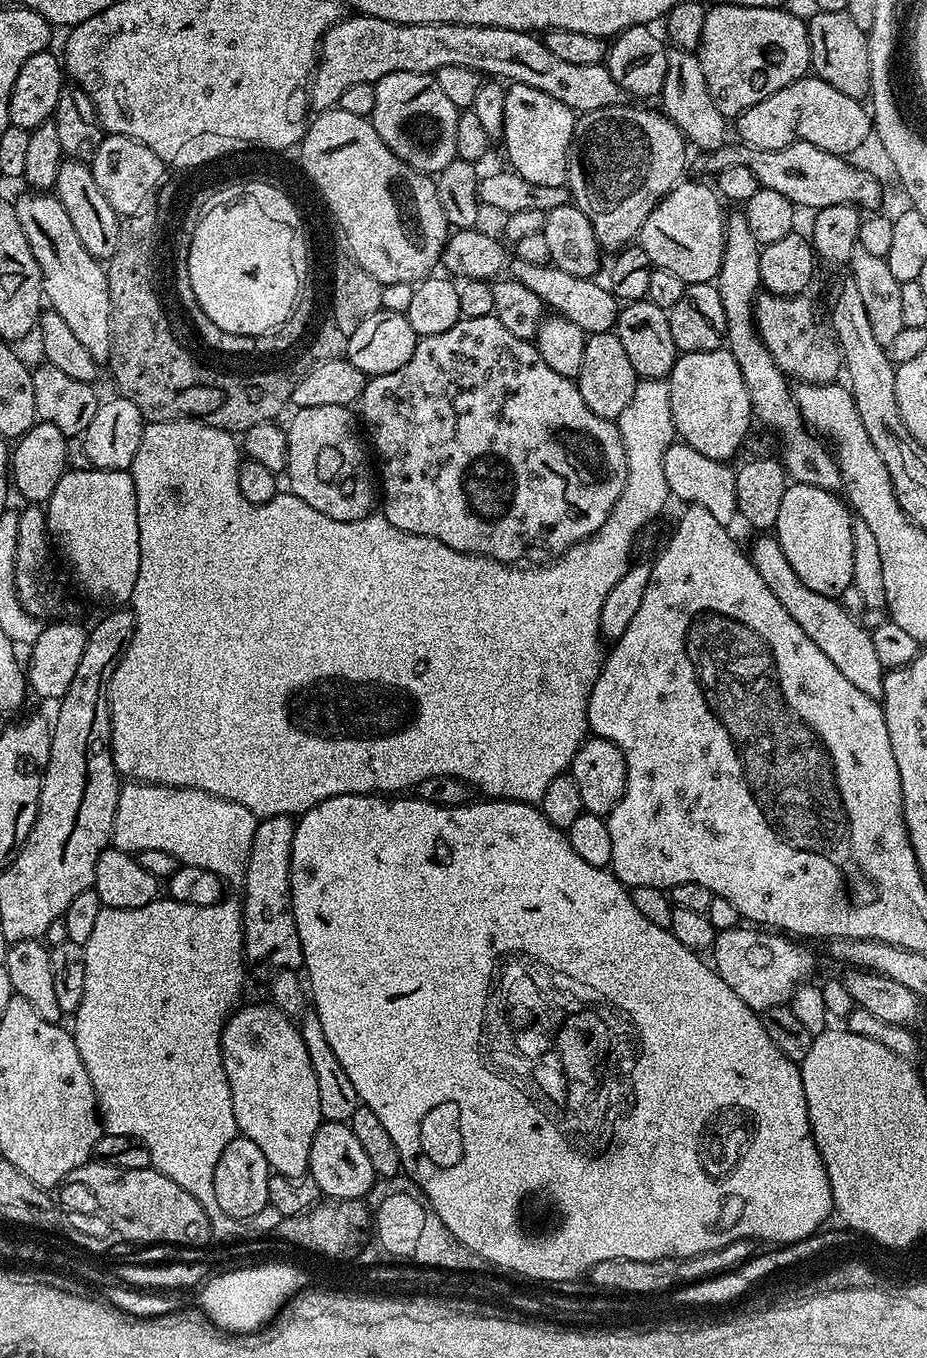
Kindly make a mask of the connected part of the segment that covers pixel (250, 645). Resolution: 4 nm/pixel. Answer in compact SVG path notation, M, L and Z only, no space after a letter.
M641 379L634 390L634 398L626 402L626 410L614 421L620 432L620 437L626 450L626 486L614 506L610 510L610 518L597 530L593 536L578 542L574 547L567 548L561 556L555 557L543 566L513 566L503 564L501 560L492 560L488 556L471 556L469 552L459 552L434 538L426 538L418 534L395 531L380 514L369 514L360 520L337 522L326 514L314 510L302 498L291 494L278 494L265 504L251 504L242 498L242 490L238 486L238 470L242 463L242 452L238 447L238 440L233 433L206 425L198 419L167 420L166 422L148 422L144 426L144 437L138 446L138 454L134 454L131 466L132 481L136 491L136 505L138 506L138 530L140 531L140 565L138 566L138 582L134 582L134 594L130 601L130 611L136 615L134 638L125 650L124 657L114 670L110 685L110 703L112 705L112 757L114 766L121 777L131 778L136 782L145 784L165 784L171 788L200 788L211 796L226 798L246 806L258 818L266 816L299 817L314 806L326 802L326 798L334 798L342 794L400 794L403 788L411 789L418 782L435 776L453 776L472 785L477 793L485 792L485 797L493 800L517 800L519 804L539 805L542 794L546 794L546 786L554 782L554 778L565 775L569 771L574 754L589 735L588 727L588 695L598 677L604 663L606 648L603 648L599 626L599 614L606 596L613 589L628 568L633 563L632 547L636 544L636 532L640 532L660 512L660 492L662 493L662 473L660 470L660 454L677 439L676 427L670 414L670 390L667 379L646 380Z

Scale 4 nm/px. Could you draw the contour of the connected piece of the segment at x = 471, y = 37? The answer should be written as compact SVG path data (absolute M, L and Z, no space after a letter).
M352 14L352 17L341 18L330 25L328 33L320 40L318 67L310 81L310 104L317 113L335 108L340 103L342 93L349 86L358 82L375 84L377 80L386 78L386 74L395 72L427 72L436 74L444 66L464 67L470 71L495 78L501 82L511 82L522 86L534 86L534 90L542 90L550 94L550 98L558 98L573 112L583 114L609 108L621 103L622 93L618 82L603 64L580 66L566 62L556 48L547 48L539 35L522 30L506 30L502 26L482 26L481 24L399 24L373 16Z

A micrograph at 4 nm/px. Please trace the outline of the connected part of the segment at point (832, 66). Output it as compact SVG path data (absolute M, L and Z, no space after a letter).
M816 10L812 14L806 20L812 55L811 71L821 80L830 82L834 90L842 90L842 94L850 94L850 98L863 101L869 95L870 86L868 33L858 30L847 12L824 13Z

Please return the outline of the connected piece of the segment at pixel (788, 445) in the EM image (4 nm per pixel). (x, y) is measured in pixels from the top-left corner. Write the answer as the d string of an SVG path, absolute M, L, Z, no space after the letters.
M736 210L732 217L724 220L722 266L714 283L722 298L722 310L726 310L728 331L726 347L734 362L738 362L738 370L742 370L742 382L746 382L746 394L750 394L753 417L759 423L761 420L780 439L778 459L783 464L785 472L795 483L818 486L820 490L839 493L843 489L844 479L835 455L827 447L824 449L819 444L821 441L806 427L806 421L798 410L790 384L788 388L789 377L775 364L774 357L763 344L759 330L756 328L756 300L762 288L761 247L754 234L750 234L750 226L746 226L743 211Z

